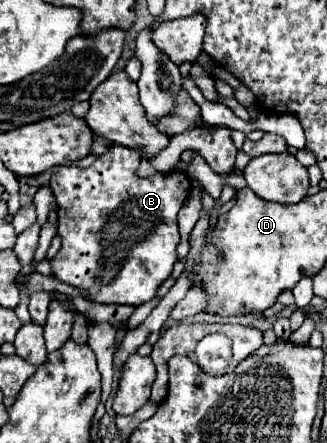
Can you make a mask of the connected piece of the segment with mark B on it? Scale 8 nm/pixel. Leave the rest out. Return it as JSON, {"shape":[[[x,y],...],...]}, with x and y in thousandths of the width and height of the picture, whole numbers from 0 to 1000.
{"shape":[[[339,330],[339,339],[297,357],[272,379],[180,375],[156,397],[156,429],[180,460],[180,519],[187,560],[156,587],[162,619],[254,659],[291,682],[321,686],[401,686],[425,691],[456,682],[486,646],[523,623],[529,596],[547,587],[541,551],[554,542],[541,515],[541,479],[578,442],[584,411],[560,384],[517,393],[474,388],[450,402],[419,393],[431,352],[382,330]]]}

